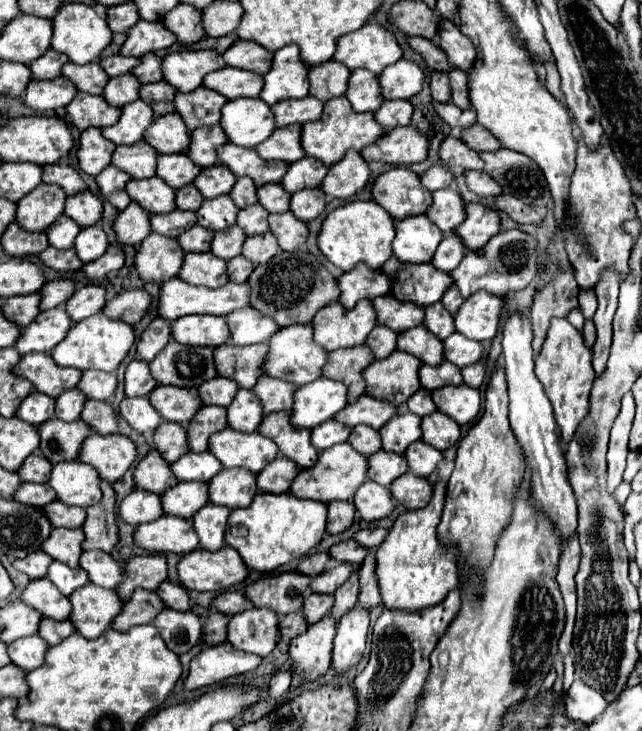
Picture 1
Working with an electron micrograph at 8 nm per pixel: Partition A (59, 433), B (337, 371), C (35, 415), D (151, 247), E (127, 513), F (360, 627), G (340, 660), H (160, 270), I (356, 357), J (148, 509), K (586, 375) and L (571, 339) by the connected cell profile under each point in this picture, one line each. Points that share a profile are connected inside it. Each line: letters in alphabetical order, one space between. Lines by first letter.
A
B I
C
D H
E J
F G
K L

